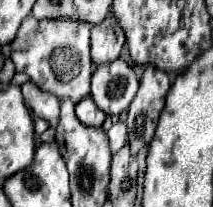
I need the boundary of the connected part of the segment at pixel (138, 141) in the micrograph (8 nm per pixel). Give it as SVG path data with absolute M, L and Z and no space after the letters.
M155 66L145 68L139 92L135 94L127 116L131 154L137 156L153 140L159 114L165 108L165 98L169 88L171 88L171 82L167 72L157 70Z

